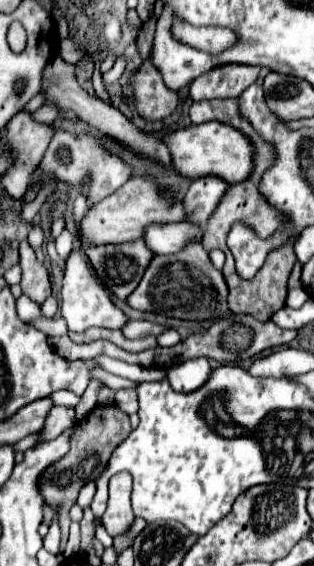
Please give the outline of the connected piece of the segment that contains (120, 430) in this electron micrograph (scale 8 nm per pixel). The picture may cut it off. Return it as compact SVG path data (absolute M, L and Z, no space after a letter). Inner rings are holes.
M105 406L105 410L95 408L87 418L83 418L79 422L81 426L81 434L77 434L77 438L73 438L73 446L69 450L69 454L57 462L57 466L51 466L51 470L45 472L45 478L41 478L41 494L45 498L47 504L51 504L53 508L57 508L57 504L61 504L61 514L59 514L59 524L61 524L61 550L67 544L67 536L69 536L69 508L75 504L79 488L89 482L95 480L97 474L103 470L103 466L107 464L111 452L129 436L131 432L131 424L129 424L129 416L125 412L121 412L117 406Z

